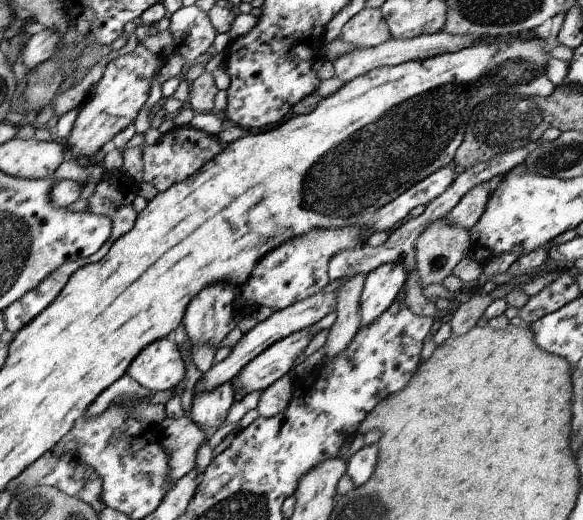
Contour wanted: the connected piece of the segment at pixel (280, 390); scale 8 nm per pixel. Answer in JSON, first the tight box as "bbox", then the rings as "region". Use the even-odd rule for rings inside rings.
{"bbox":[257,373,293,419],"region":[[[287,373],[262,390],[257,406],[259,417],[267,419],[287,409],[292,398],[292,386],[293,381]]]}

